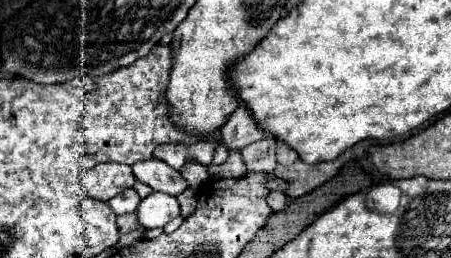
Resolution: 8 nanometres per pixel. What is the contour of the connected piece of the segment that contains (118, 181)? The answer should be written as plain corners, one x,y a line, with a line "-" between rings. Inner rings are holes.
109,162
109,164
97,164
95,168
87,170
81,178
81,184
87,196
107,202
119,192
131,188
135,184
135,176
131,172
131,166

